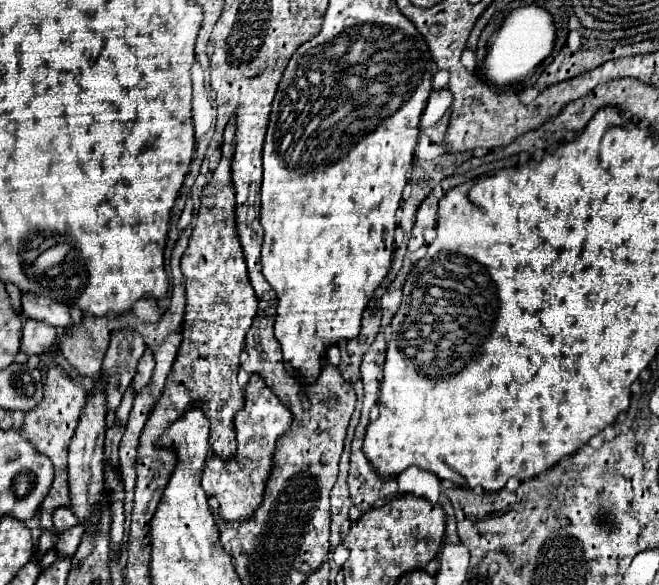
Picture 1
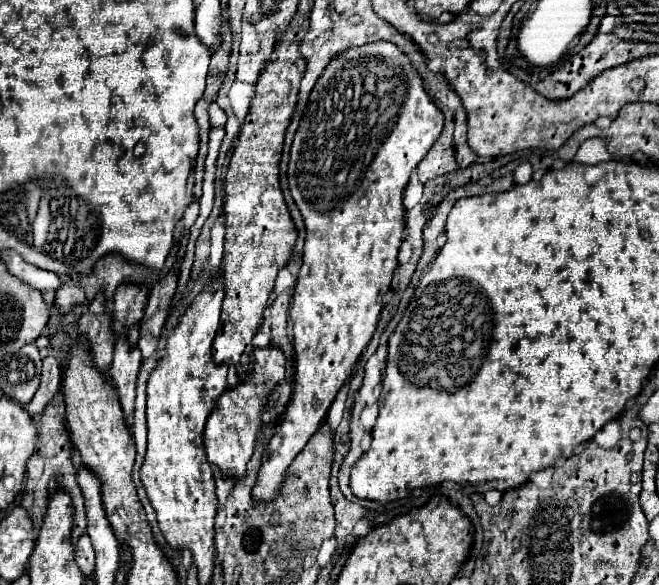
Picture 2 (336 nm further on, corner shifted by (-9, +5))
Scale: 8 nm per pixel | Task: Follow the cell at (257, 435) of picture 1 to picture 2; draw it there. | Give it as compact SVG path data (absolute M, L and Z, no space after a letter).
M267 347L267 349L255 349L255 365L251 377L245 381L239 381L231 391L225 391L213 413L207 419L203 443L209 463L217 465L225 473L233 473L237 479L243 479L247 463L255 451L257 435L263 429L261 415L267 409L267 397L271 391L283 381L285 377L285 355L279 347Z

